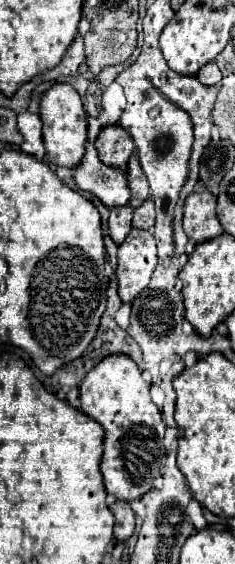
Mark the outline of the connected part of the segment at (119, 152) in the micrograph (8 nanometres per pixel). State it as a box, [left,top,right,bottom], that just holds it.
[94,124,134,172]

